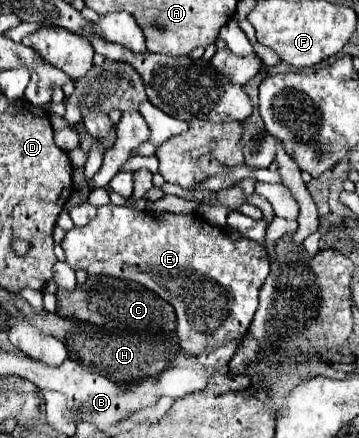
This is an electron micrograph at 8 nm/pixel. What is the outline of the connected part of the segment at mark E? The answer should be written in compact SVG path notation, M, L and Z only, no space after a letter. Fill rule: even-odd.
M105 205L97 209L97 217L85 227L73 227L67 231L61 247L67 255L67 263L77 269L85 267L89 275L109 275L127 281L137 281L159 297L169 301L177 313L177 335L181 349L191 355L199 355L205 349L219 347L231 339L239 339L251 325L251 319L259 307L259 291L269 275L267 251L251 239L231 239L225 229L207 223L195 213L153 213L135 211L129 207Z

